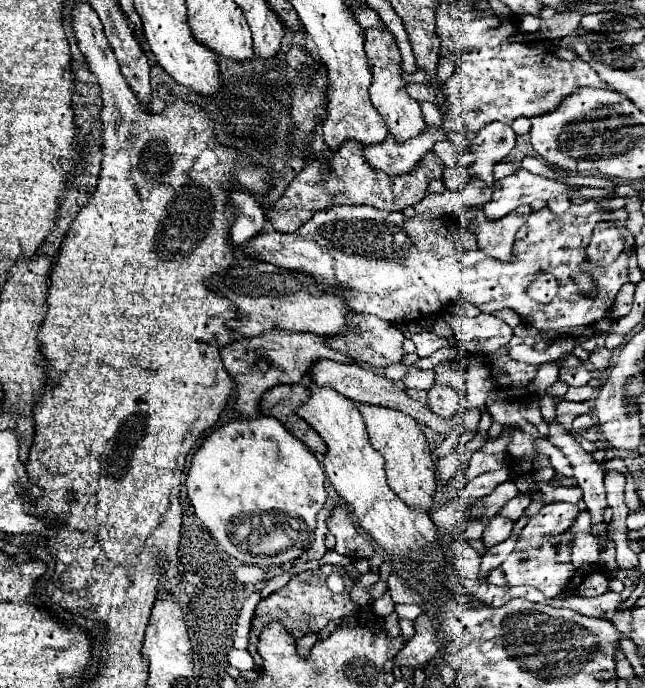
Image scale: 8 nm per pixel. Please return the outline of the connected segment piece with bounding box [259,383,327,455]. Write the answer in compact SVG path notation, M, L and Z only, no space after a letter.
M301 383L277 385L277 387L269 389L267 393L263 393L263 397L259 401L259 411L263 415L279 419L291 435L295 435L299 441L303 441L305 447L309 447L313 453L323 455L327 449L323 439L305 421L301 421L295 413L297 405L305 403L307 399L309 399L309 391Z

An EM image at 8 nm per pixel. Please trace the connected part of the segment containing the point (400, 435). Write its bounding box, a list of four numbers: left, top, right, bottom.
[357,405,435,513]

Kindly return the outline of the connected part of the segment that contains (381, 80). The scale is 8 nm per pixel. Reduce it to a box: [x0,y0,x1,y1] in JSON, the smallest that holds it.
[365,29,425,143]

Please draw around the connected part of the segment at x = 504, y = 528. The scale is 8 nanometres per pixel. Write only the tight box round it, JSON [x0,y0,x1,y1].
[481,517,513,547]

